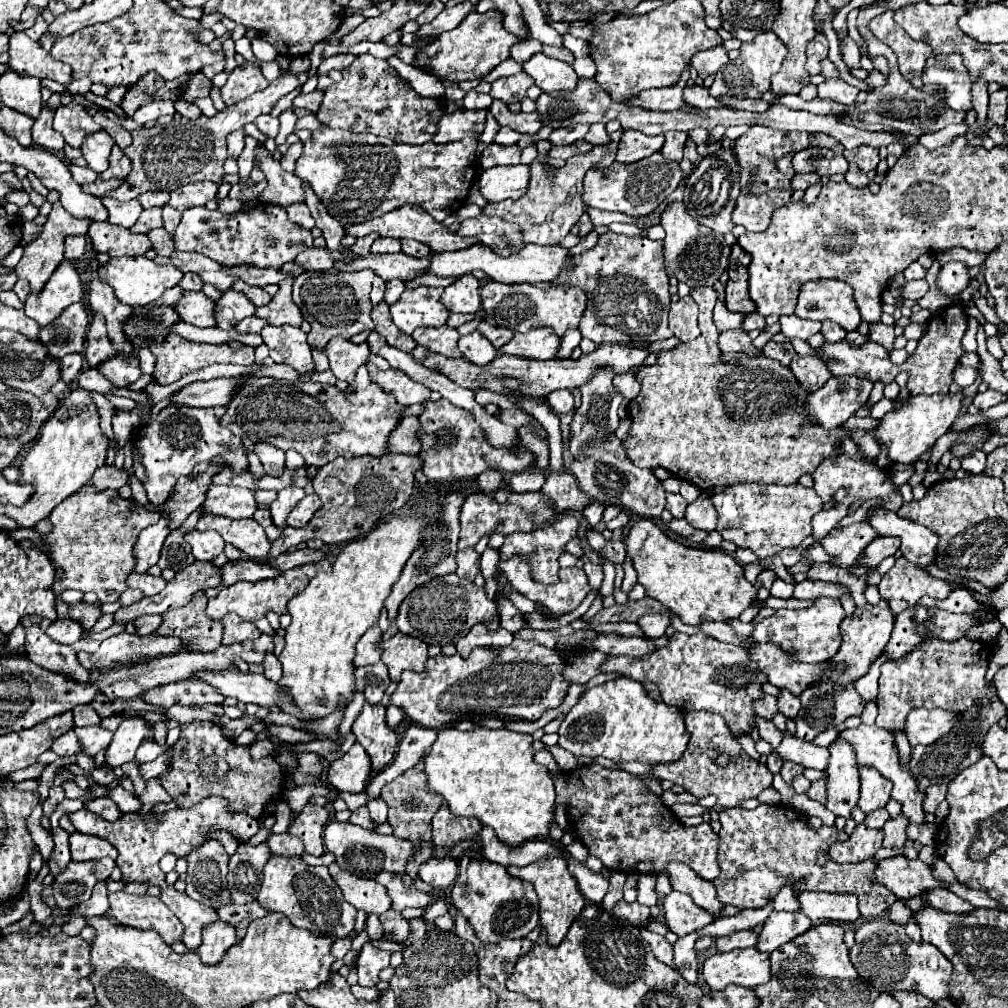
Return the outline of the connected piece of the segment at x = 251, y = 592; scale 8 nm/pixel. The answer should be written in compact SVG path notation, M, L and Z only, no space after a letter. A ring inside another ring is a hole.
M325 558L323 562L313 562L313 564L307 564L307 566L295 566L295 568L287 570L287 572L281 572L275 578L267 578L267 580L259 580L259 582L237 582L233 586L221 588L221 592L215 598L209 598L207 608L205 608L205 614L211 620L221 620L225 614L235 612L243 620L249 620L249 622L255 622L255 620L265 618L267 612L275 612L275 614L281 616L281 614L287 612L289 600L295 594L299 594L301 590L305 590L305 586L309 584L309 580L317 572L331 572L331 562Z

